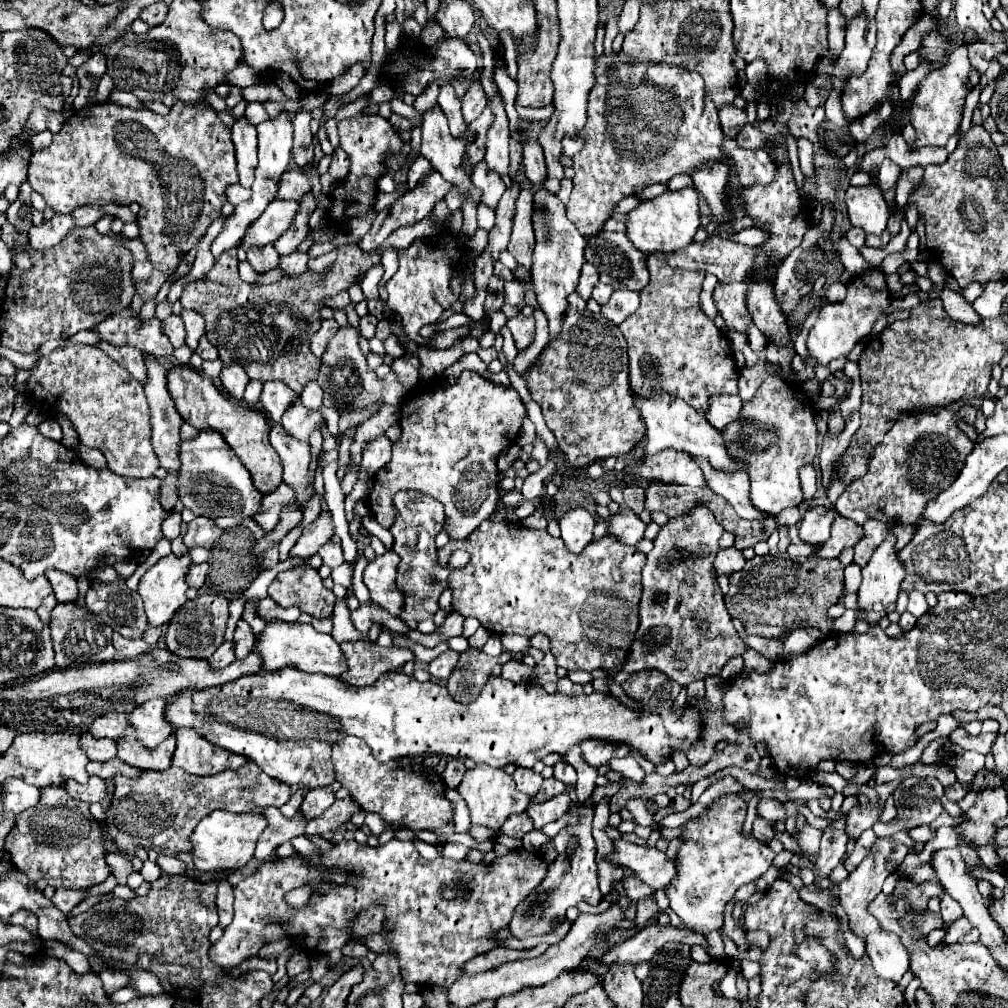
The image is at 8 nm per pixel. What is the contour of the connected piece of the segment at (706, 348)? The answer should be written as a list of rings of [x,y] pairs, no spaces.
[[[647,254],[647,268],[651,274],[649,284],[641,290],[641,306],[633,312],[619,328],[627,338],[629,352],[629,384],[633,394],[641,398],[653,398],[657,392],[665,392],[671,398],[681,398],[697,412],[707,414],[709,398],[717,394],[737,394],[739,368],[733,358],[731,342],[727,336],[715,326],[711,318],[707,318],[699,308],[701,284],[705,280],[703,270],[685,270],[673,268],[667,264],[665,254]]]

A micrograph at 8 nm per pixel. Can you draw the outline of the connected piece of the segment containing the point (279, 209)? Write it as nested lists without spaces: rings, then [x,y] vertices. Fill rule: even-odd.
[[[273,200],[265,208],[265,212],[247,228],[245,238],[241,240],[241,248],[251,250],[275,242],[281,236],[281,232],[289,228],[289,222],[293,220],[297,206],[299,204],[295,200]]]

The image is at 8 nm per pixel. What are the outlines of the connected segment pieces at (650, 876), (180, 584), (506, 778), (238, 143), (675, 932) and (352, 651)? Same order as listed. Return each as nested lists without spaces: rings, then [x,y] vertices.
[[[615,840],[613,854],[607,860],[631,868],[653,890],[669,884],[669,878],[677,876],[675,858],[667,858],[667,854],[657,848],[629,844],[625,840]]]
[[[169,554],[161,558],[153,568],[149,568],[141,582],[139,594],[145,602],[145,614],[149,626],[163,626],[171,620],[175,610],[187,602],[187,582],[185,576],[189,572],[191,558]]]
[[[477,764],[475,768],[467,770],[461,784],[457,786],[457,792],[467,802],[471,822],[487,826],[491,830],[499,830],[509,814],[521,814],[529,802],[529,798],[525,798],[521,792],[515,790],[513,778],[503,768],[493,768],[493,766],[485,766],[485,764]]]
[[[247,116],[235,118],[233,124],[233,144],[237,154],[237,174],[245,188],[253,184],[253,172],[257,166],[257,128],[247,120]]]
[[[657,920],[649,922],[645,928],[641,928],[633,938],[627,938],[625,942],[613,946],[607,954],[601,956],[601,962],[627,962],[627,964],[639,964],[643,960],[651,960],[657,952],[663,950],[667,942],[679,942],[679,944],[701,944],[707,950],[707,940],[689,932],[681,930],[673,924],[657,924]]]
[[[343,642],[339,644],[347,662],[347,672],[339,676],[353,686],[369,686],[385,672],[401,668],[413,660],[413,652],[407,648],[383,648],[375,642]]]

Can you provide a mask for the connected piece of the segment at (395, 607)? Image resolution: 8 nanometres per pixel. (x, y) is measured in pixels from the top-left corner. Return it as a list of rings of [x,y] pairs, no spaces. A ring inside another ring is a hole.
[[[385,552],[367,562],[363,572],[363,582],[371,592],[371,600],[389,610],[393,616],[399,616],[403,606],[403,592],[395,586],[399,556],[395,552]]]

